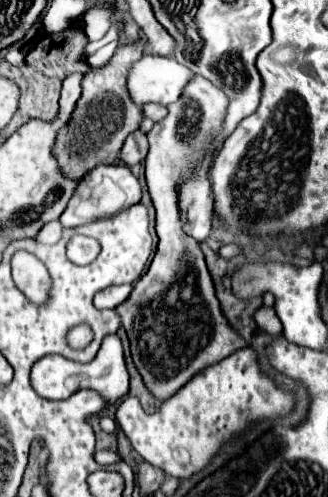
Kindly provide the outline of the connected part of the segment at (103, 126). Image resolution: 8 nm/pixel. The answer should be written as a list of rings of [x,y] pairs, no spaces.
[[[125,46],[115,52],[111,62],[99,70],[89,70],[83,76],[83,94],[69,118],[69,122],[61,128],[53,156],[59,164],[63,176],[71,180],[81,180],[89,170],[99,164],[113,164],[125,138],[137,130],[143,114],[141,108],[127,98],[127,70],[133,62],[143,56],[143,46]]]

